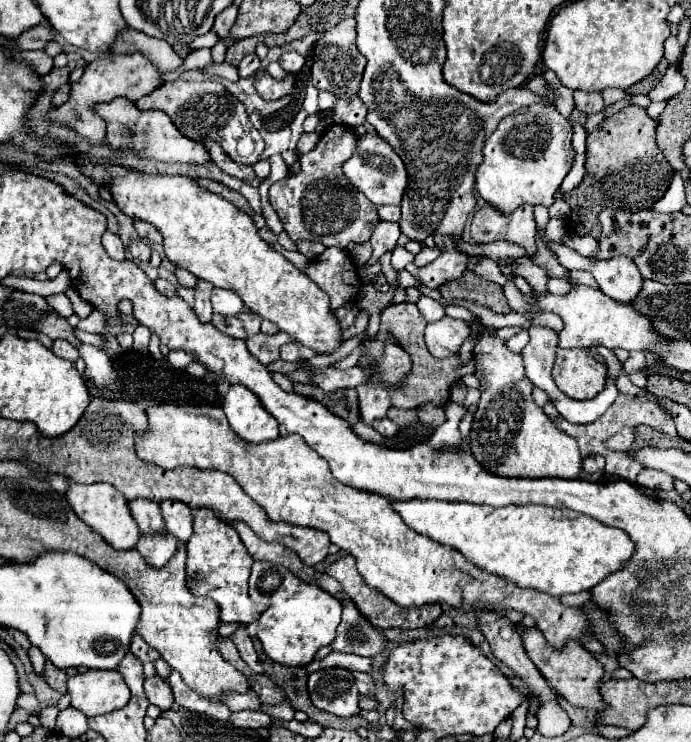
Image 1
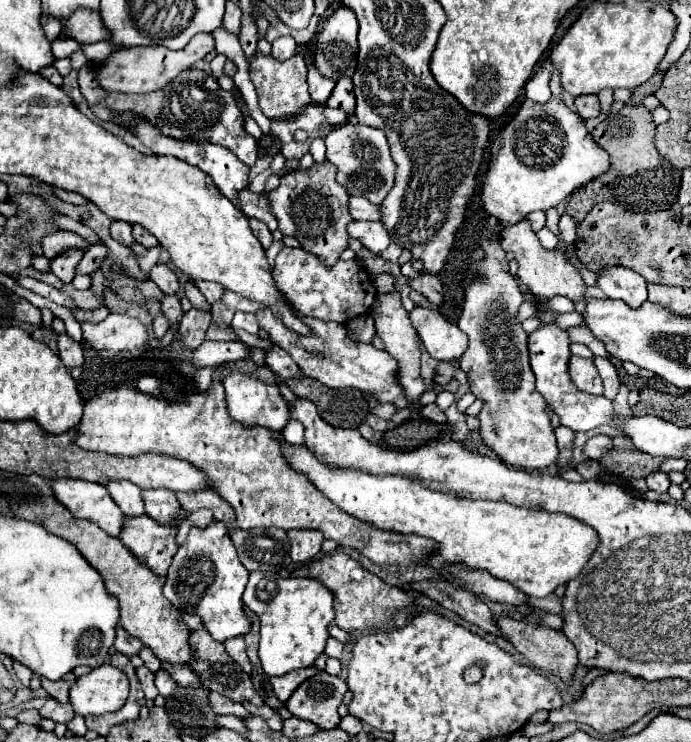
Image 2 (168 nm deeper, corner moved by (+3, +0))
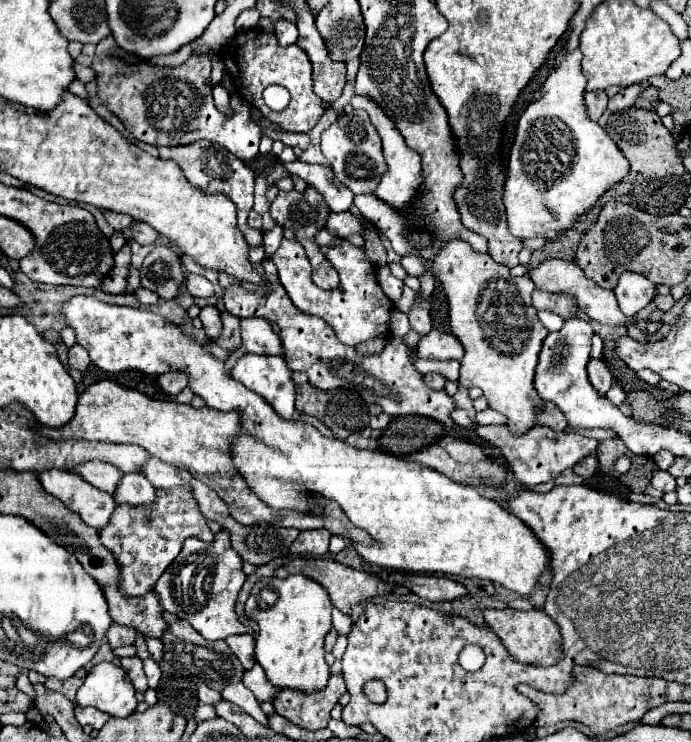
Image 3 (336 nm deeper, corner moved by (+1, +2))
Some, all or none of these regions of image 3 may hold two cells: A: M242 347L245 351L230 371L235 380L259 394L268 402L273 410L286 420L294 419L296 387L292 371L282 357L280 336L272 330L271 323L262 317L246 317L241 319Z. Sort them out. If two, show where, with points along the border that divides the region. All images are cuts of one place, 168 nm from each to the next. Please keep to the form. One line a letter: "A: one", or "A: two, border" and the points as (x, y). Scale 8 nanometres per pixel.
A: two, border (245, 352), (263, 354), (281, 356)

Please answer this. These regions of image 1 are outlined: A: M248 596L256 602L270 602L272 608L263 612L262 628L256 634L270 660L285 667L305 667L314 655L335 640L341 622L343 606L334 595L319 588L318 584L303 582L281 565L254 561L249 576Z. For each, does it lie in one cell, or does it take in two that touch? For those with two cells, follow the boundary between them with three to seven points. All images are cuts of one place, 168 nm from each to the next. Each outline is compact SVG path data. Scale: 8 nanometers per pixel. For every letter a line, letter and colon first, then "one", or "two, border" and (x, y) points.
A: one

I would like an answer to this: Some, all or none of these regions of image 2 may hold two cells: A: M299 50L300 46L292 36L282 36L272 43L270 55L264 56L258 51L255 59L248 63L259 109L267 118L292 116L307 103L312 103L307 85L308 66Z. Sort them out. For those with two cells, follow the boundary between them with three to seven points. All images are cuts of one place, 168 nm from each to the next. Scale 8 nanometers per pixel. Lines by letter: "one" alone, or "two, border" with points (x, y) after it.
A: two, border (298, 52), (283, 60), (277, 60), (270, 55)

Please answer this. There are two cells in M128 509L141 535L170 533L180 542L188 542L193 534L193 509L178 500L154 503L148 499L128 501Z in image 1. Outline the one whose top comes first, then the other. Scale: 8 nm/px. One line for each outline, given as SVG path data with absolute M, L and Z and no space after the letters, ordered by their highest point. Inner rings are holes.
M134 499L128 501L128 509L136 521L141 535L167 533L159 503L154 503L148 499Z
M166 499L159 503L167 533L176 536L180 542L188 542L193 534L193 509L178 500Z

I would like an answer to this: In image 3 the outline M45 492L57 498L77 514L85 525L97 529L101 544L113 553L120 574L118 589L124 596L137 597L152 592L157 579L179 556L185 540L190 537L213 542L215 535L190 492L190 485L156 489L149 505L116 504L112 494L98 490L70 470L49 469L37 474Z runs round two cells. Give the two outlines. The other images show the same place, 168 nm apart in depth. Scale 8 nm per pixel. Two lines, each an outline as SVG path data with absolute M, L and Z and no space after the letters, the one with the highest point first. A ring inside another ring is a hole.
M49 469L37 476L45 492L77 514L85 525L97 531L107 526L116 505L112 494L98 490L70 470Z
M190 485L156 489L149 505L116 504L111 518L98 530L101 544L113 553L120 574L118 589L124 596L137 597L152 592L157 579L179 556L185 540L190 537L213 542L215 535L190 492Z

